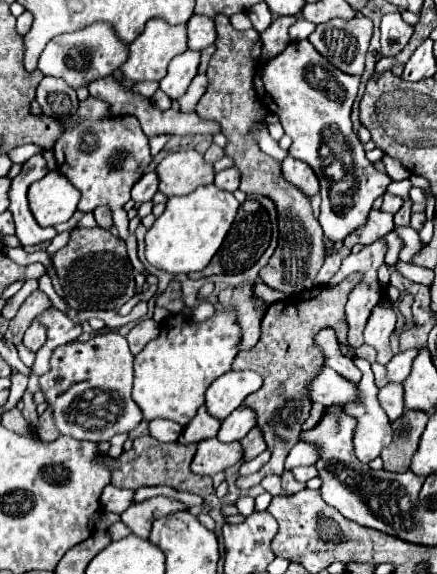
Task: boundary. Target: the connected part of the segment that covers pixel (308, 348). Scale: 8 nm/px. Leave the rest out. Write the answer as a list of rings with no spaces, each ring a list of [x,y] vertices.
[[[352,273],[336,287],[318,287],[306,293],[298,293],[294,297],[286,297],[284,301],[272,303],[262,319],[260,341],[250,351],[240,351],[236,355],[232,369],[252,369],[264,377],[264,385],[254,395],[248,395],[244,405],[256,411],[258,427],[262,429],[268,449],[272,451],[272,459],[268,461],[268,465],[264,465],[256,475],[236,481],[240,489],[250,489],[258,485],[266,475],[280,475],[284,471],[284,461],[290,449],[300,441],[302,423],[306,421],[312,409],[308,385],[324,367],[324,353],[314,343],[314,337],[322,329],[334,329],[338,343],[346,343],[348,329],[344,305],[348,301],[350,291],[360,281],[362,273]]]

